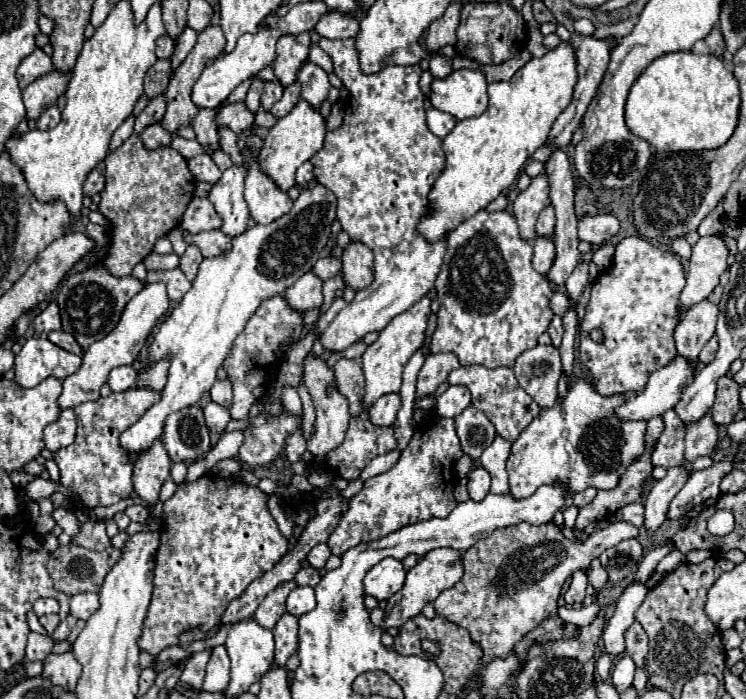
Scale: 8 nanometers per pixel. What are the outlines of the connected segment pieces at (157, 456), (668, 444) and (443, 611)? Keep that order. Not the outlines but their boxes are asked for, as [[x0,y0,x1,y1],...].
[[132,440,172,506],[652,410,712,474],[432,522,638,662]]

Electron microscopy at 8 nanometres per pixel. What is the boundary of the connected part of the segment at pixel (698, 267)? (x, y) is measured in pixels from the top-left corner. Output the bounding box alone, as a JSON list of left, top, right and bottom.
[680,236,728,310]

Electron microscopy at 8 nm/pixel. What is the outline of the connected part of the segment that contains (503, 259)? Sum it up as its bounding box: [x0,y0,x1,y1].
[424,210,554,368]

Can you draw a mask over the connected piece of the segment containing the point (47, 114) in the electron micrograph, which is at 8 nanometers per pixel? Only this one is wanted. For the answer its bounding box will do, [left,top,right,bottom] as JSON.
[36,106,60,130]

